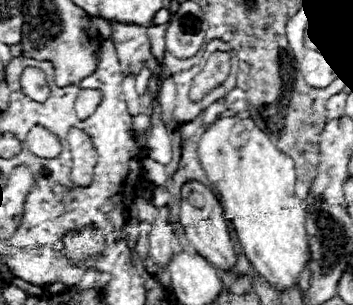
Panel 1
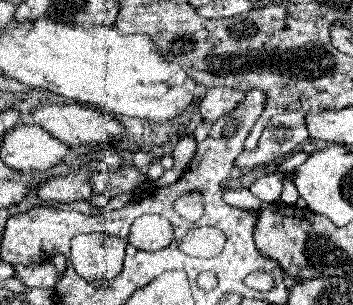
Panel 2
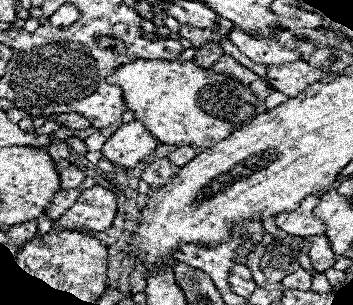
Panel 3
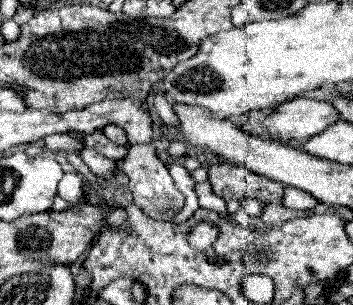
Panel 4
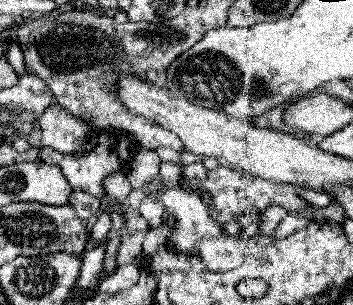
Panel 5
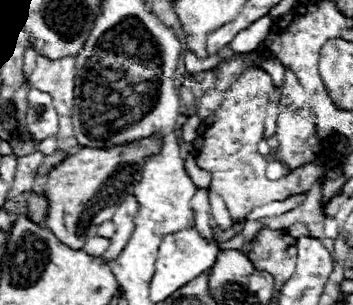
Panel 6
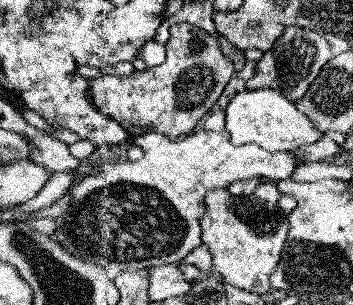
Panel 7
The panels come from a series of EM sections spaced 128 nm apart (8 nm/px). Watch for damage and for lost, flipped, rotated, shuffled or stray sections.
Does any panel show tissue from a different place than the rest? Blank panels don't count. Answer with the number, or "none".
3

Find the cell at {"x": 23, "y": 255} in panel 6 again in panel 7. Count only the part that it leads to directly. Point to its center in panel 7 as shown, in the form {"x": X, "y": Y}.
{"x": 335, "y": 246}

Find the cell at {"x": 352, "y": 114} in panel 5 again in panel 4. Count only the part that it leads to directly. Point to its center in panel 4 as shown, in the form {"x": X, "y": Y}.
{"x": 299, "y": 119}

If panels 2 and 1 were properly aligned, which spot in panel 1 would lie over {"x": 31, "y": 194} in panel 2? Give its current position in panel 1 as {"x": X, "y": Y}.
{"x": 154, "y": 302}

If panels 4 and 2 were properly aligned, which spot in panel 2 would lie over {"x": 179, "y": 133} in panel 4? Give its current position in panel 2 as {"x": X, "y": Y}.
{"x": 173, "y": 133}

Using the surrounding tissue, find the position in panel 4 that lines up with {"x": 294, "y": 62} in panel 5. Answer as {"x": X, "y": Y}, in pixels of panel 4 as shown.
{"x": 294, "y": 62}

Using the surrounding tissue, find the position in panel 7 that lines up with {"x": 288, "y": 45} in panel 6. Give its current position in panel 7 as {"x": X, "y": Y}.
{"x": 39, "y": 77}

